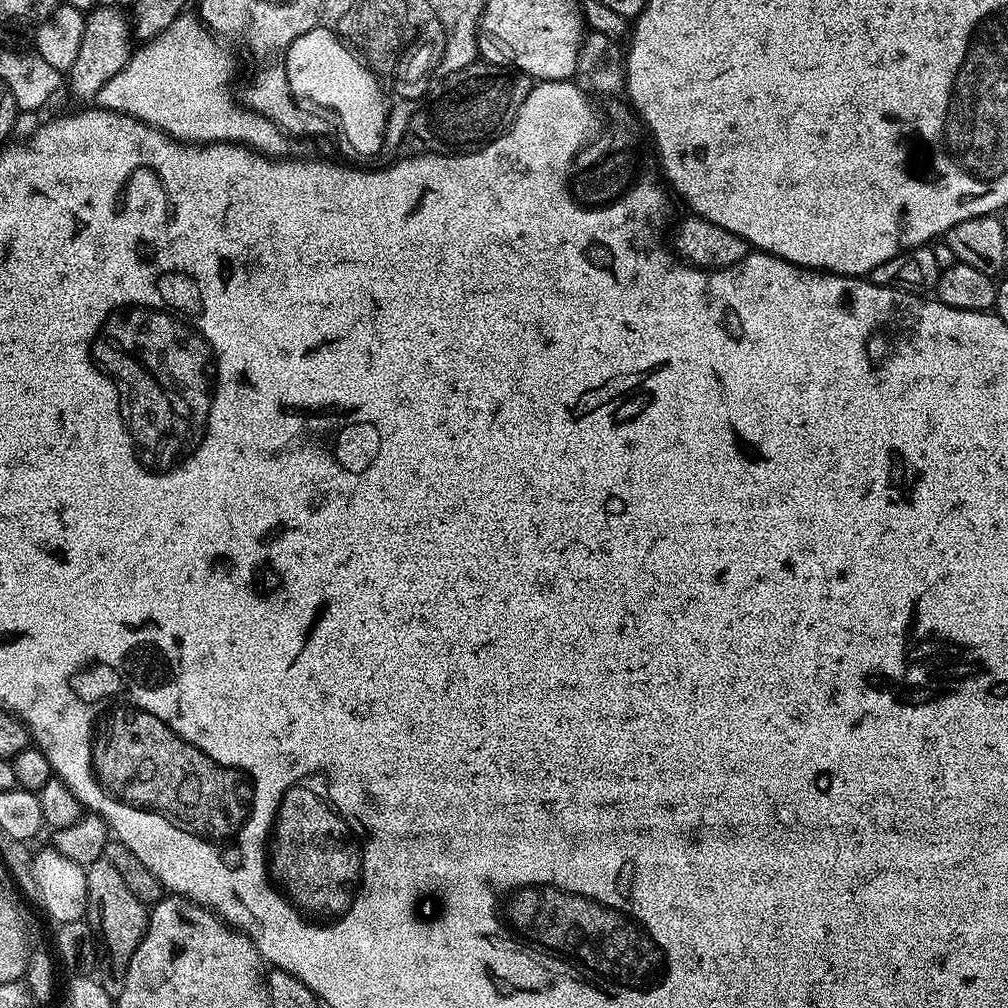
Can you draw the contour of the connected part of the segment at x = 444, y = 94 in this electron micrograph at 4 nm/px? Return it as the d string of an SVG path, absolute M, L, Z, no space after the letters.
M500 64L460 66L429 87L419 101L420 109L411 113L410 125L411 135L416 135L425 153L460 156L464 152L479 152L512 127L534 81L525 72Z

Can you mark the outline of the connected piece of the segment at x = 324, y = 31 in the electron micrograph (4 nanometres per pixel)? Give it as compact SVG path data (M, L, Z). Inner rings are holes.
M319 24L314 29L298 36L285 47L282 69L287 76L294 97L306 98L318 106L334 110L340 120L342 132L349 146L362 156L379 155L382 151L385 122L388 115L388 101L372 71L353 49L331 28Z

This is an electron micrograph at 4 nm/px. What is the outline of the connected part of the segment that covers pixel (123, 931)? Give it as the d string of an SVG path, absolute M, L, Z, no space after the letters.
M103 858L87 868L86 890L88 891L86 916L96 931L96 938L102 949L104 989L106 994L115 998L119 996L124 985L130 958L134 958L134 950L138 950L148 929L149 909L142 902L138 902L138 898L134 898L134 893L127 888L122 874L118 874L118 870L114 870L114 866L110 866L110 862Z

